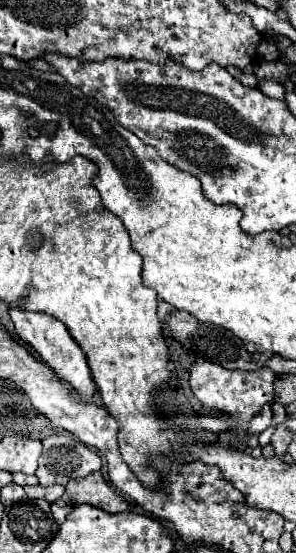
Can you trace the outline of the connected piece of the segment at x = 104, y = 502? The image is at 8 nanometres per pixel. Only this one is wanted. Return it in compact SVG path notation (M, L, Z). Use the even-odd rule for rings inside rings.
M100 471L90 473L84 479L68 481L66 493L60 501L52 503L52 517L56 523L64 523L66 515L78 505L94 505L106 513L122 513L128 509L128 501L120 497L102 477Z

